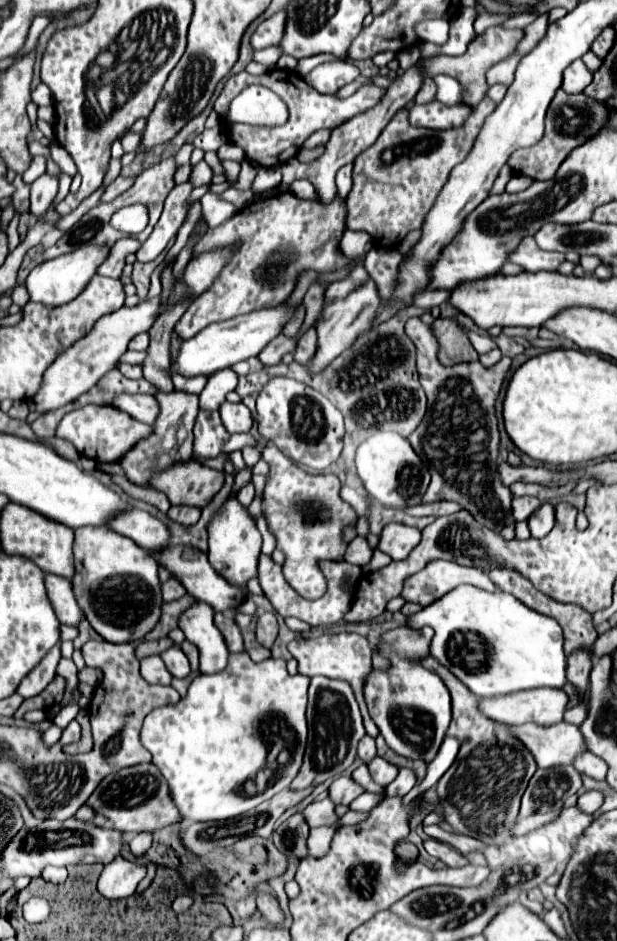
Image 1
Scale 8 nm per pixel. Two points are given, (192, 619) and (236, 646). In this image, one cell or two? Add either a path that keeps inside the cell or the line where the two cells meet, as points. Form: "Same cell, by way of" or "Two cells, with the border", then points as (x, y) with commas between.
Two cells, with the border (215, 612), (214, 625), (220, 630), (231, 654)

